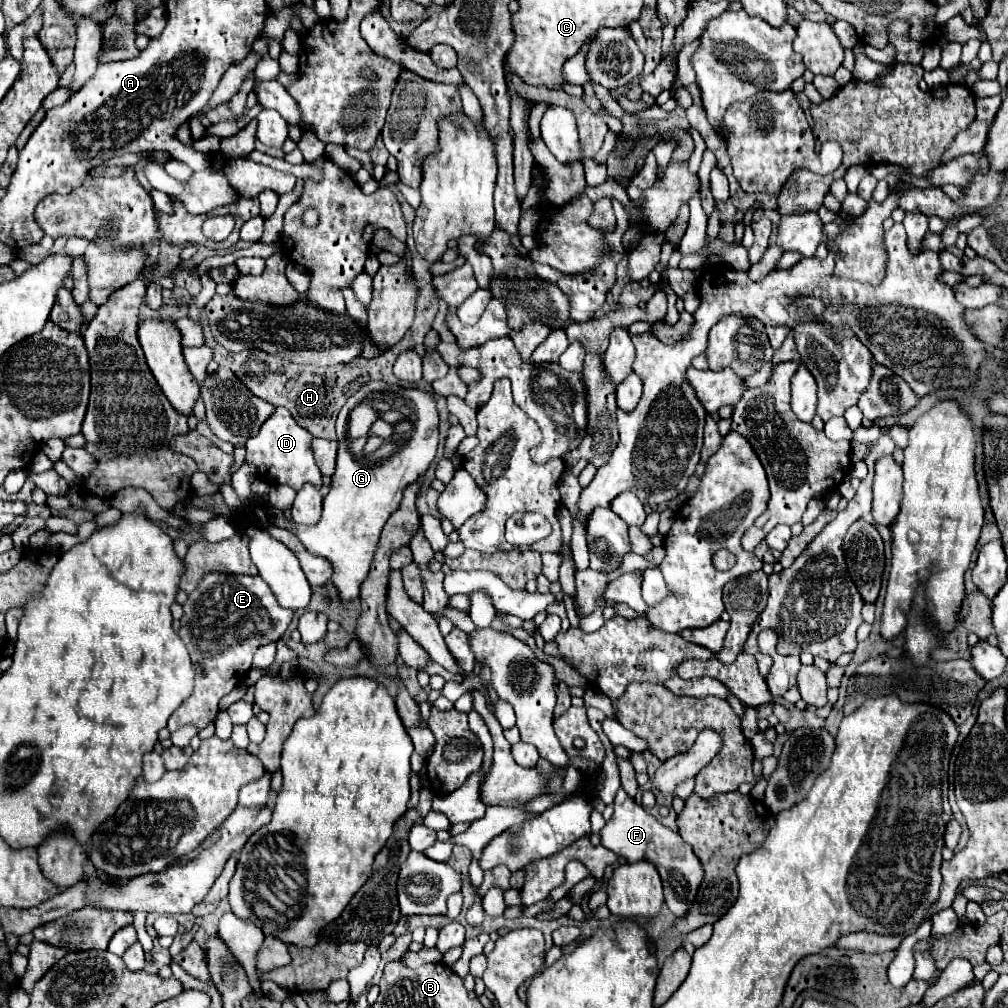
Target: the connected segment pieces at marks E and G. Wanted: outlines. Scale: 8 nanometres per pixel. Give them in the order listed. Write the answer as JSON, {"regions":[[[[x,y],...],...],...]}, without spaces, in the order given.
{"regions":[[[[206,575],[192,595],[188,595],[184,617],[180,619],[182,627],[178,635],[190,651],[196,667],[196,683],[192,695],[168,719],[170,733],[184,725],[194,725],[202,731],[212,723],[218,715],[218,701],[246,677],[256,649],[268,641],[278,641],[288,629],[292,617],[294,611],[280,607],[272,589],[264,579],[260,579],[260,575]]],[[[366,383],[356,395],[348,399],[336,419],[338,433],[338,459],[336,471],[332,475],[332,485],[328,495],[324,497],[324,511],[316,525],[294,525],[292,533],[300,539],[300,543],[318,557],[328,559],[334,567],[332,583],[338,589],[338,597],[342,605],[358,599],[360,585],[368,577],[380,531],[388,521],[390,513],[398,509],[402,499],[402,483],[404,487],[416,481],[426,473],[432,463],[438,447],[438,411],[432,397],[420,389],[402,389],[402,397],[410,401],[412,413],[408,413],[406,421],[396,423],[394,437],[382,441],[382,451],[372,451],[370,457],[358,457],[352,453],[350,437],[346,433],[350,411],[362,403],[372,391],[372,385]]]]}

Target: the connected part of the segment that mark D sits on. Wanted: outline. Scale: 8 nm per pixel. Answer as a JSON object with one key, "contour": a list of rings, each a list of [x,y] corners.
{"contour":[[[276,407],[276,411],[260,427],[258,435],[246,443],[246,461],[258,467],[258,475],[268,483],[286,483],[292,489],[300,489],[304,483],[322,485],[322,473],[312,457],[312,435],[300,427],[286,407]]]}

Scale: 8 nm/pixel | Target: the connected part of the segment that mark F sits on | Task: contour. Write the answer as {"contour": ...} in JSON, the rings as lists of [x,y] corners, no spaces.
{"contour":[[[620,789],[616,793],[614,815],[604,825],[604,829],[600,831],[600,841],[606,849],[624,857],[628,863],[650,861],[662,877],[664,897],[666,897],[668,909],[676,917],[682,917],[688,911],[688,905],[694,901],[698,885],[700,885],[702,875],[704,875],[704,869],[702,869],[700,861],[696,859],[692,847],[688,847],[688,843],[684,843],[684,839],[680,837],[678,831],[672,831],[666,825],[662,825],[640,803],[636,803],[632,797],[628,797],[624,793],[624,789]]]}

